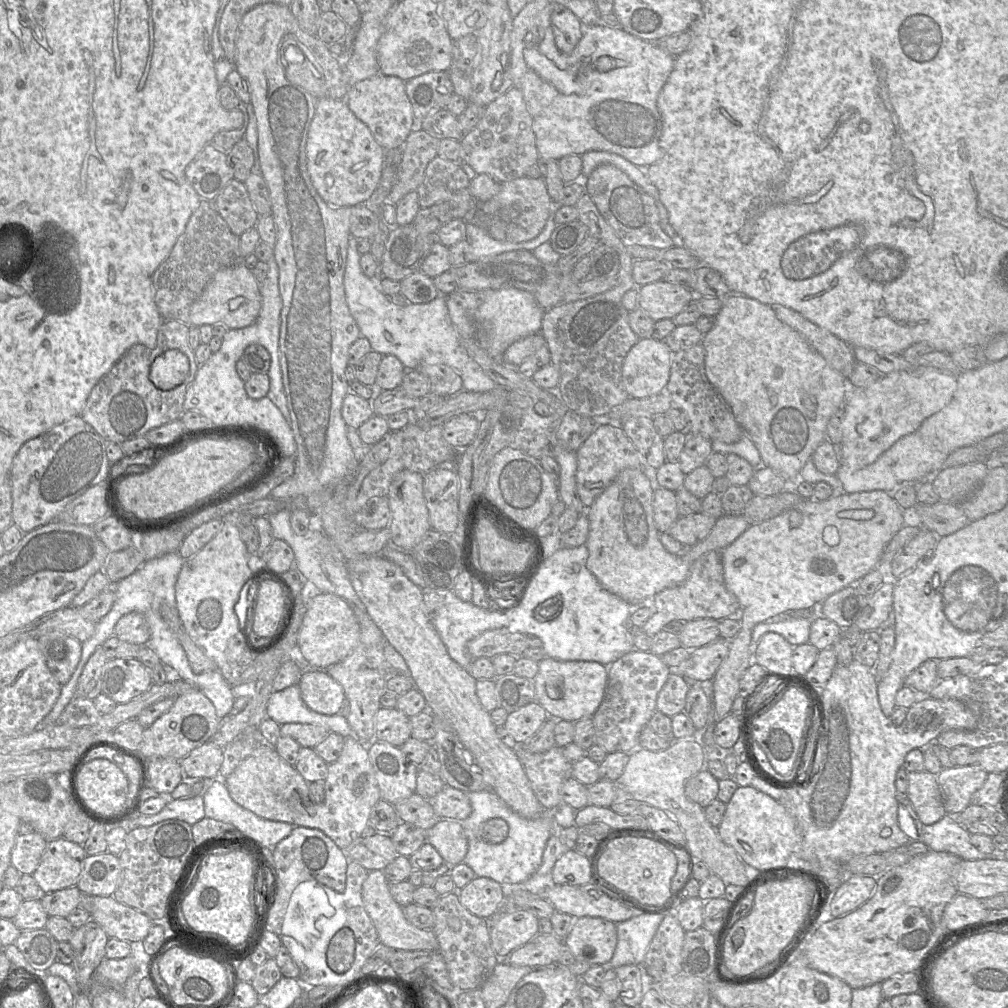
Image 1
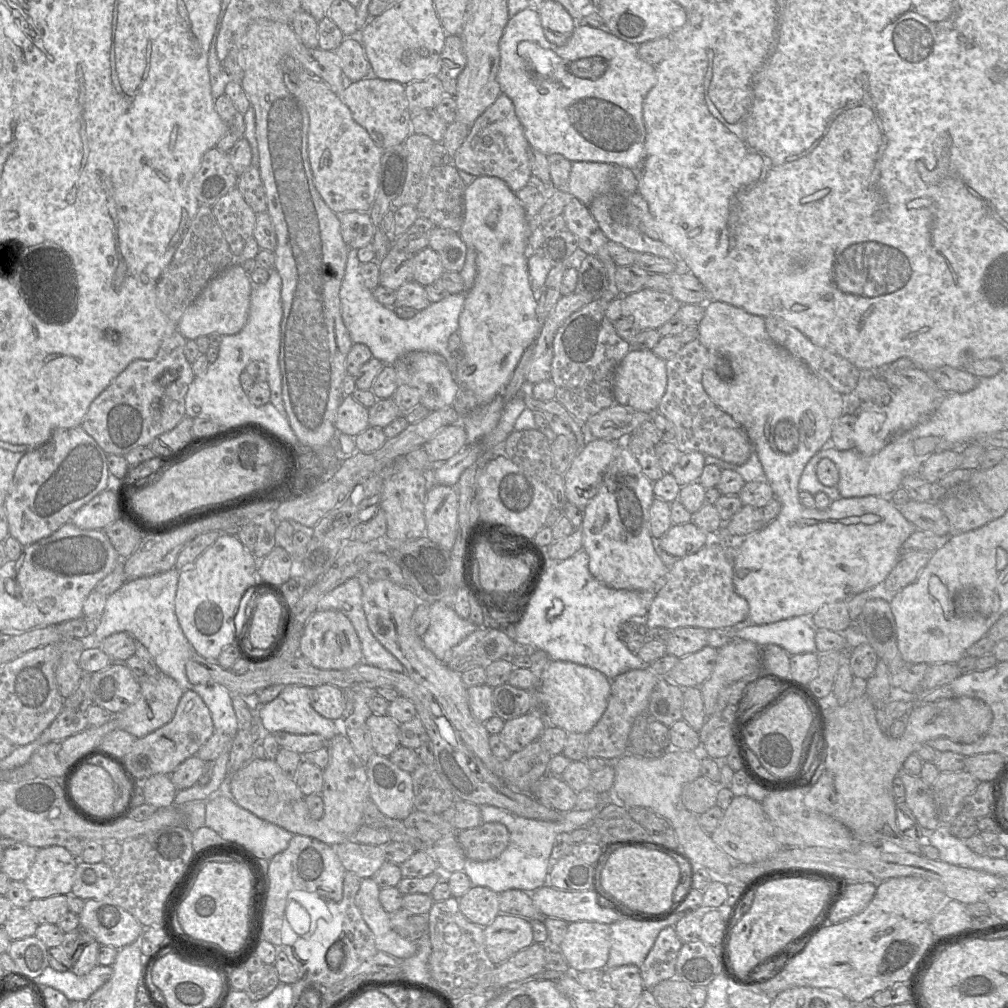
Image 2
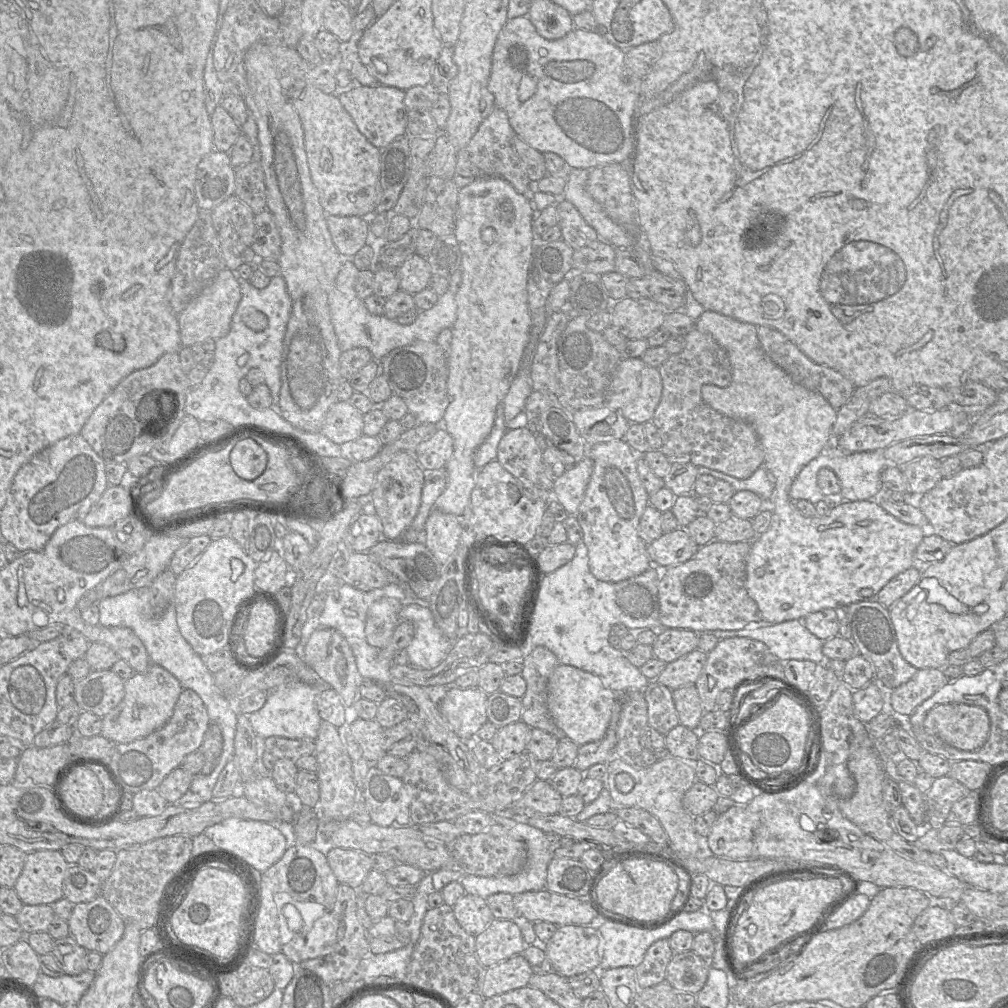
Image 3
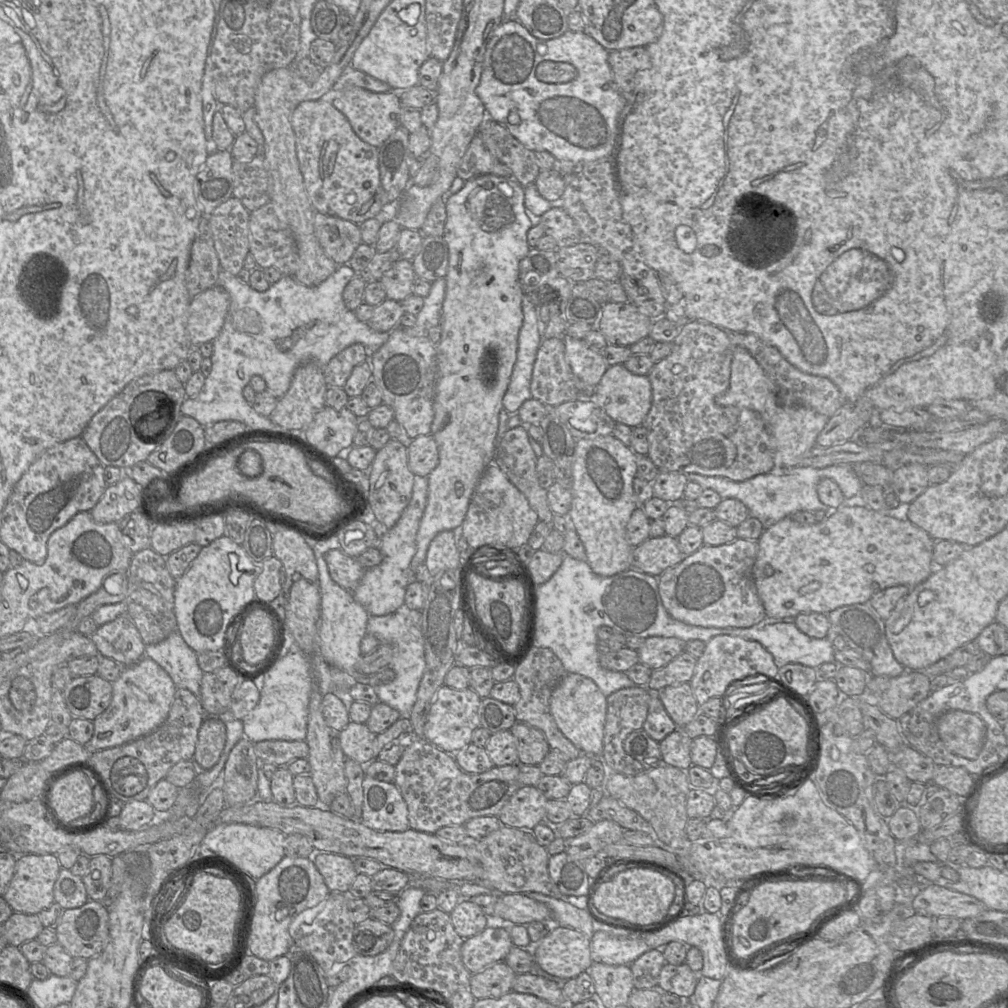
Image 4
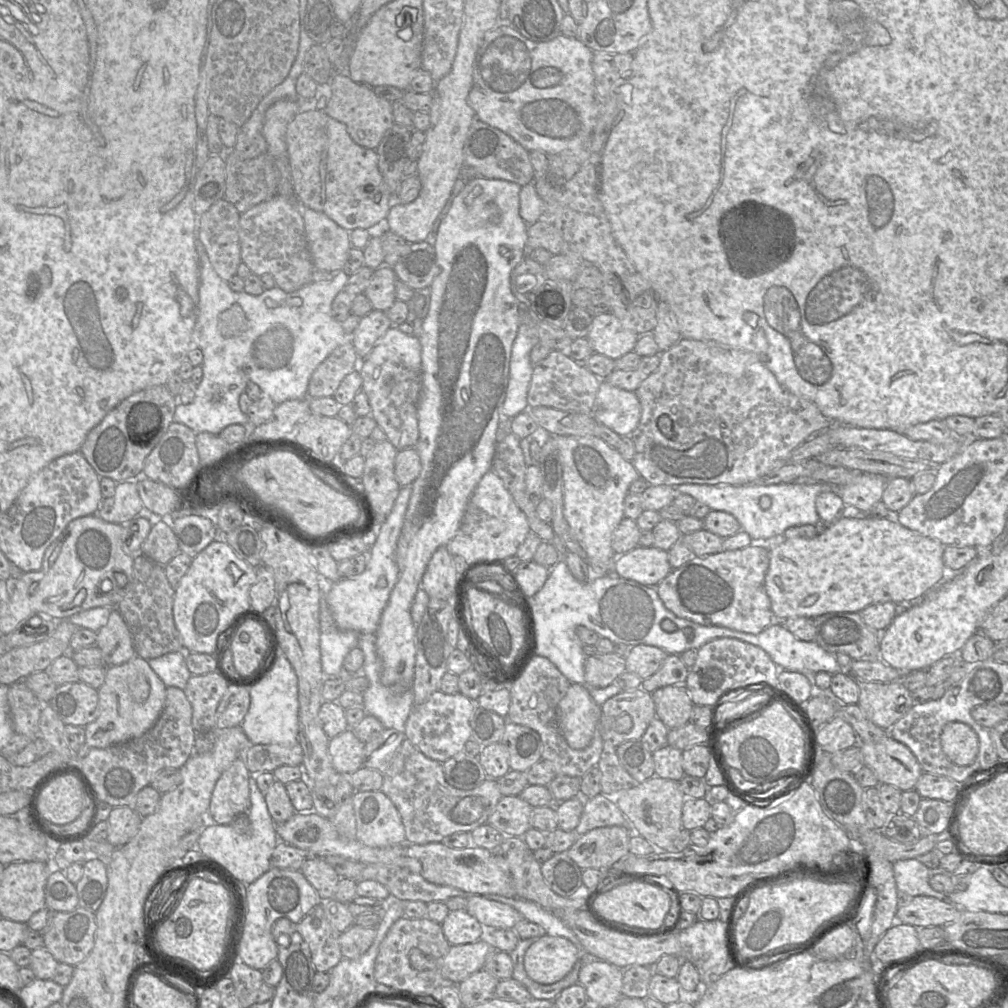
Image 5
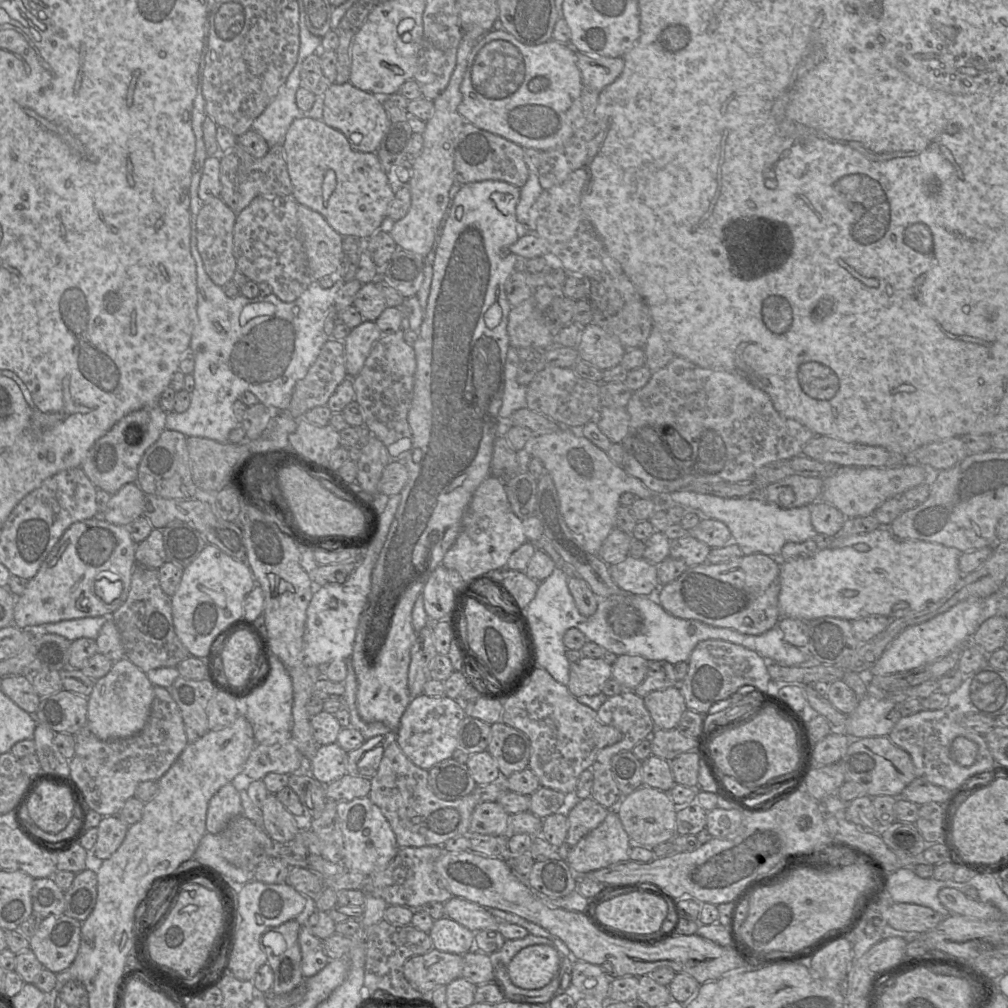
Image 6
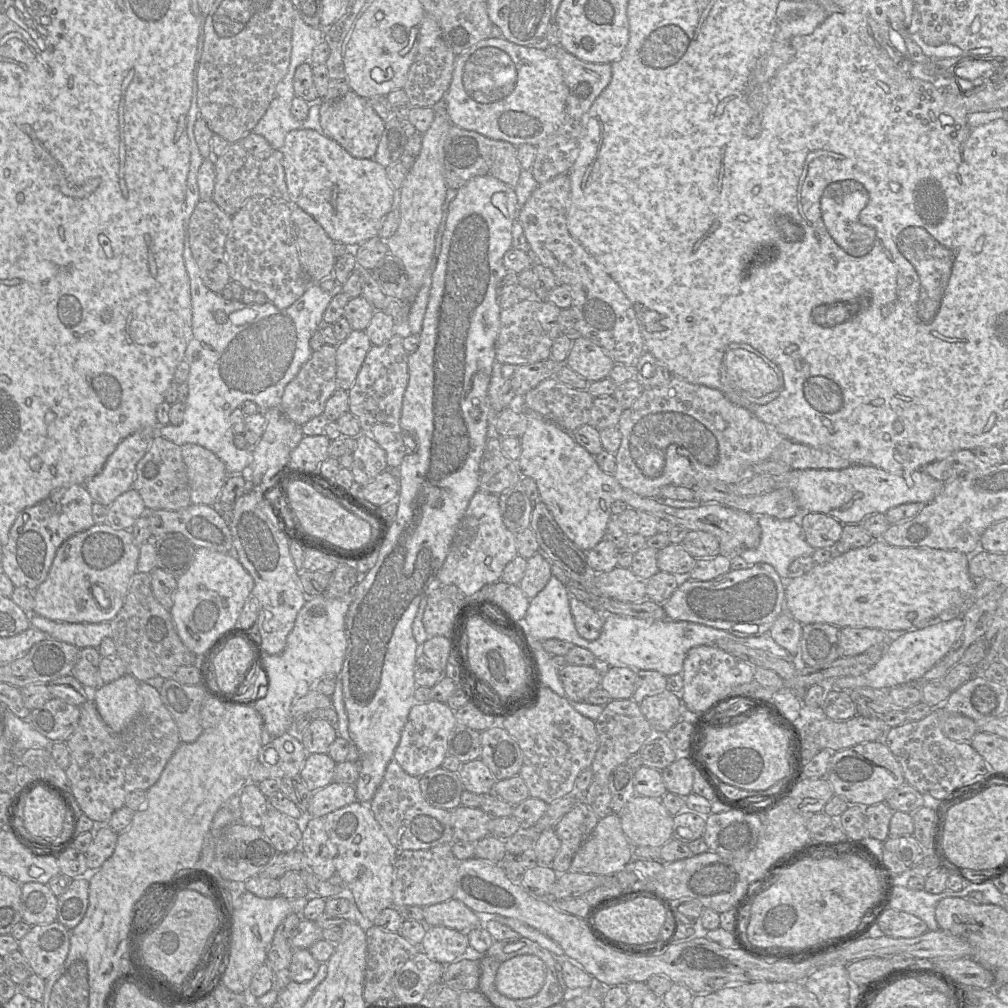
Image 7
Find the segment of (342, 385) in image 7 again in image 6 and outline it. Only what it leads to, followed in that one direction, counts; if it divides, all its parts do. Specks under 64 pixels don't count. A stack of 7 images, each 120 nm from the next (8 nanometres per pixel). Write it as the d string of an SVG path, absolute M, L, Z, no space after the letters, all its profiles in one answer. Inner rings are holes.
M363 321L350 331L344 339L348 378L354 378L362 370L372 347L381 337L381 331L375 321Z

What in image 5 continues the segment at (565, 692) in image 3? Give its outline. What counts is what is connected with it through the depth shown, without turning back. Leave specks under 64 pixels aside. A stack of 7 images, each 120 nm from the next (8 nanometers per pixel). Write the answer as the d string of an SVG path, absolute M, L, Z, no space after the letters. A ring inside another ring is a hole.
M570 683L557 707L557 719L567 744L583 749L591 742L601 717L601 706L591 697L585 686Z

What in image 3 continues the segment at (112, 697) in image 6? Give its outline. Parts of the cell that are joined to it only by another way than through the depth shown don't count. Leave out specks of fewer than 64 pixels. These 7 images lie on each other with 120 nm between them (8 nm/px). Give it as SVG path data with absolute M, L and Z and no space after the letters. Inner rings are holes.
M151 664L145 672L135 673L125 681L124 687L123 700L102 718L101 735L116 744L127 744L144 738L165 725L173 715L182 692L177 678L157 664Z

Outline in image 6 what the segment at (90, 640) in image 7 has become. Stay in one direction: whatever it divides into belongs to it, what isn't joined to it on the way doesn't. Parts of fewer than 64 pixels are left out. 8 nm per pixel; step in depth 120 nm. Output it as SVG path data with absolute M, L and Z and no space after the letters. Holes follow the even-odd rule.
M85 617L62 620L56 623L47 623L37 627L26 627L23 629L37 629L38 633L58 634L71 642L79 638L91 638L96 640L102 626L108 618L110 617Z

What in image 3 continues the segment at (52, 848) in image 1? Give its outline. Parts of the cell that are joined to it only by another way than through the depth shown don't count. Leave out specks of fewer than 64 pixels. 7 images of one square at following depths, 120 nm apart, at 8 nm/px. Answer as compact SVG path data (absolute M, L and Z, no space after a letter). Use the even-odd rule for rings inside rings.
M58 850L27 853L23 870L13 888L25 905L53 904L64 897L64 879L69 866Z

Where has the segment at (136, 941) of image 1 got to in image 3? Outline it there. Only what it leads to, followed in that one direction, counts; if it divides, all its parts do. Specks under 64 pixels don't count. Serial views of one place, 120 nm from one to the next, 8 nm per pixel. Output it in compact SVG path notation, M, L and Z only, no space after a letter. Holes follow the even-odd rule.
M102 895L89 902L76 903L68 919L69 936L87 951L102 955L109 952L124 934L126 922L117 910Z

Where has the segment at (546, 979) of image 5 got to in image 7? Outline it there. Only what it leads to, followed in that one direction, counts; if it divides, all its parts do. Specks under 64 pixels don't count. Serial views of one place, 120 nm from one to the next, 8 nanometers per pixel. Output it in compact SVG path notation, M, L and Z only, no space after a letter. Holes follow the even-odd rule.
M518 955L501 963L495 986L507 998L526 999L539 993L545 978L546 965L538 956Z

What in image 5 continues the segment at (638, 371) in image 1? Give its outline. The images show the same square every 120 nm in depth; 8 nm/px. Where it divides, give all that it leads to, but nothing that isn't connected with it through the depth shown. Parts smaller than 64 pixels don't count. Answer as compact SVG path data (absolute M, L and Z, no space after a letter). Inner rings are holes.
M602 379L593 416L621 437L631 436L641 418L641 405L634 391L617 388Z

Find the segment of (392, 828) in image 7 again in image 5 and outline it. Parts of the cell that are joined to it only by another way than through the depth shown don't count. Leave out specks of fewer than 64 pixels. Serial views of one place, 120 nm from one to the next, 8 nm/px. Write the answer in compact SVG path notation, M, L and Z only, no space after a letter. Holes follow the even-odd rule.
M405 739L383 772L381 791L397 808L408 844L427 844L442 842L448 835L471 832L485 824L503 797L496 780L487 778L471 790L454 788L445 780L442 763L426 757Z

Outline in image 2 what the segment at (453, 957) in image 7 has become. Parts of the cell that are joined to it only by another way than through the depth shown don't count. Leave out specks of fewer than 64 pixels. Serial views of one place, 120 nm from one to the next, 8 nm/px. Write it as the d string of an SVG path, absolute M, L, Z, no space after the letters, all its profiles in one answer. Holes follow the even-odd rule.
M472 886L458 899L459 909L467 920L486 927L500 913L498 895L489 888Z

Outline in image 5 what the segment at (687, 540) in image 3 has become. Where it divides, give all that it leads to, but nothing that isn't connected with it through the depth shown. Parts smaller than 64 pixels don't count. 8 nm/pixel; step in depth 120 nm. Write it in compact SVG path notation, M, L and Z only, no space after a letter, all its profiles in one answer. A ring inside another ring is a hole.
M638 546L618 555L613 571L621 578L645 586L657 586L672 571L668 551L656 547Z

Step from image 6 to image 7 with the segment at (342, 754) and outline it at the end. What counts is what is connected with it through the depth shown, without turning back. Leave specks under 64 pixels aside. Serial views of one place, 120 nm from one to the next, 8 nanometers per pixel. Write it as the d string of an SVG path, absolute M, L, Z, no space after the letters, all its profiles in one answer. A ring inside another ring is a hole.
M328 753L308 754L300 776L308 789L316 792L334 781L336 765Z

